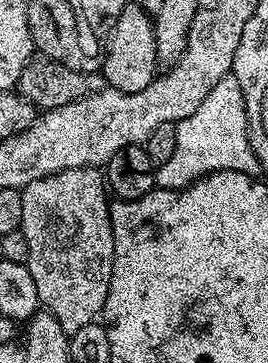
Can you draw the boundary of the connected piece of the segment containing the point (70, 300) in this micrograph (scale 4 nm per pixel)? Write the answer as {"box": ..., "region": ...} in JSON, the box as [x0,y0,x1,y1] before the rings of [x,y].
{"box":[20,168,114,335],"region":[[[99,168],[90,169],[67,169],[61,173],[55,173],[53,177],[43,177],[34,183],[30,183],[20,190],[22,195],[22,223],[20,232],[26,235],[26,247],[28,248],[28,270],[30,275],[34,275],[34,287],[38,287],[38,299],[41,306],[54,315],[58,323],[71,335],[78,331],[78,327],[86,327],[93,324],[103,314],[106,295],[110,287],[110,275],[112,274],[112,264],[114,263],[114,235],[112,234],[112,215],[110,212],[110,193],[106,188],[106,178]]]}

